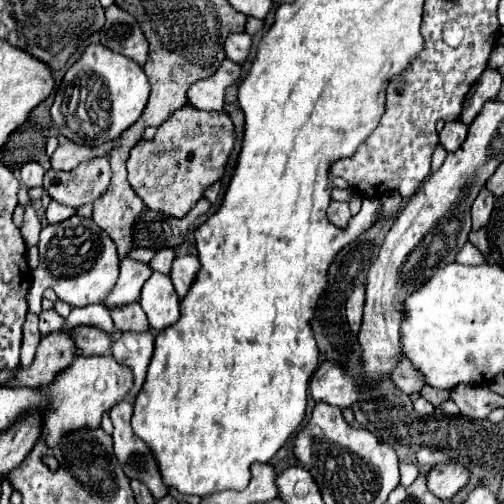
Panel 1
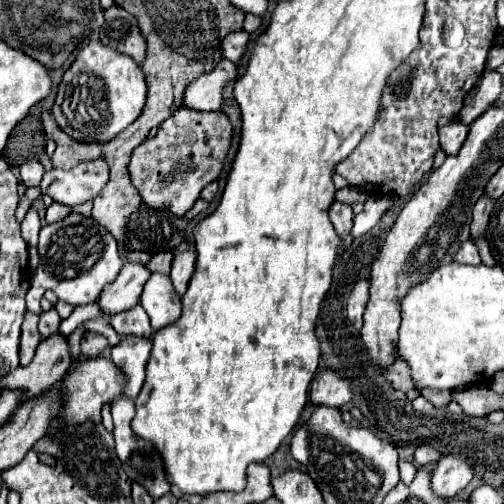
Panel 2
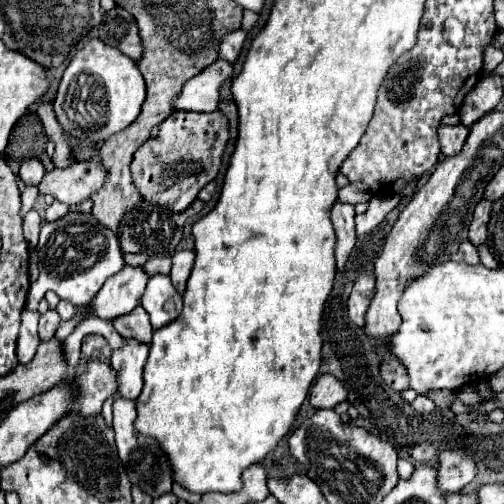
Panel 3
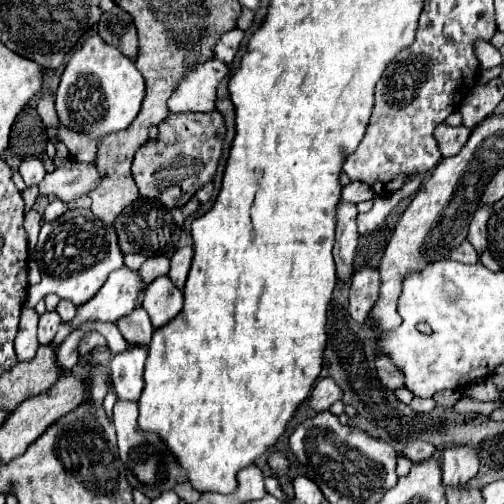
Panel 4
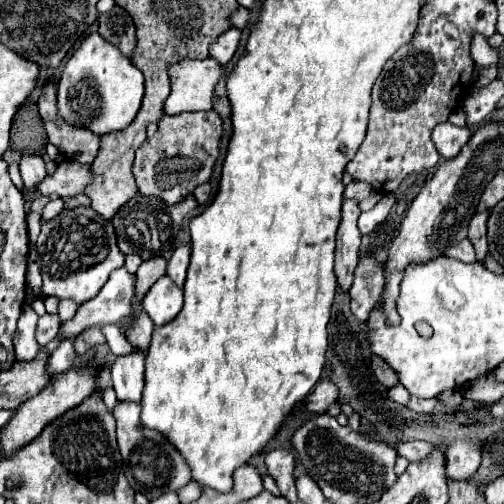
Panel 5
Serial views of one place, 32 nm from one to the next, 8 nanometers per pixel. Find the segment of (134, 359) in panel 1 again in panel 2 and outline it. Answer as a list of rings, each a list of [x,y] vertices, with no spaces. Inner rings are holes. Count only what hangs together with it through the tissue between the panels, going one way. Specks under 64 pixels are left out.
[[[122,336],[116,346],[112,346],[112,360],[118,368],[122,368],[128,376],[126,396],[136,398],[146,374],[146,364],[152,352],[150,336]]]

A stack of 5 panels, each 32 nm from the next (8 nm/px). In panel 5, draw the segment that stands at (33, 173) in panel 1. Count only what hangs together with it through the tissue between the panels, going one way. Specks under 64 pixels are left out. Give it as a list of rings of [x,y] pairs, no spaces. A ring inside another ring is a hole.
[[[22,156],[20,160],[20,174],[24,180],[26,188],[38,186],[40,180],[44,180],[46,176],[46,168],[44,168],[44,160],[40,156]]]

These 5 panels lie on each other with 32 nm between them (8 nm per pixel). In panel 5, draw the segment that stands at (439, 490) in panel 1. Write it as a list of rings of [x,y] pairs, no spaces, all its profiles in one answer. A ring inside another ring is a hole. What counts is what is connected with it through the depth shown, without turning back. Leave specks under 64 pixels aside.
[[[460,440],[446,448],[446,480],[468,480],[480,466],[480,442]]]

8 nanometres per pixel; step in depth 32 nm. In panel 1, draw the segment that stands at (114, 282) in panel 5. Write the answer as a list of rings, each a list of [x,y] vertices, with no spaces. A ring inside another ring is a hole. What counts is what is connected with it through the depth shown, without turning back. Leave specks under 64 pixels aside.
[[[124,258],[120,262],[120,276],[116,286],[112,288],[108,300],[104,302],[108,308],[114,306],[124,306],[130,302],[136,302],[140,298],[140,290],[142,284],[152,276],[152,268],[148,268],[150,264],[132,260],[132,258]]]

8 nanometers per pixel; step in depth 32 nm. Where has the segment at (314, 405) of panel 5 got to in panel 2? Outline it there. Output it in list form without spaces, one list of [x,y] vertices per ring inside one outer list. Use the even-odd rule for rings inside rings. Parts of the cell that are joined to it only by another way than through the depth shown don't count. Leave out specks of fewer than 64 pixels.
[[[322,368],[316,372],[312,386],[310,386],[310,400],[314,404],[326,404],[326,406],[344,406],[354,402],[354,392],[350,388],[350,382],[342,378],[334,368]]]

